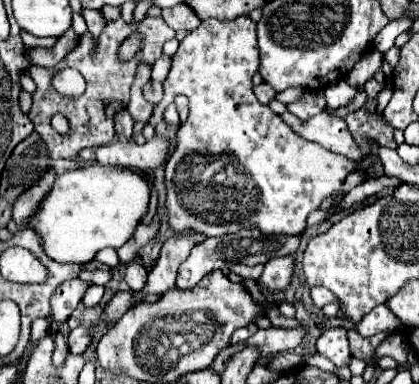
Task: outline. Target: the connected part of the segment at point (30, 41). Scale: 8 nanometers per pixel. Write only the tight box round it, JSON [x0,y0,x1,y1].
[21,31,57,47]

